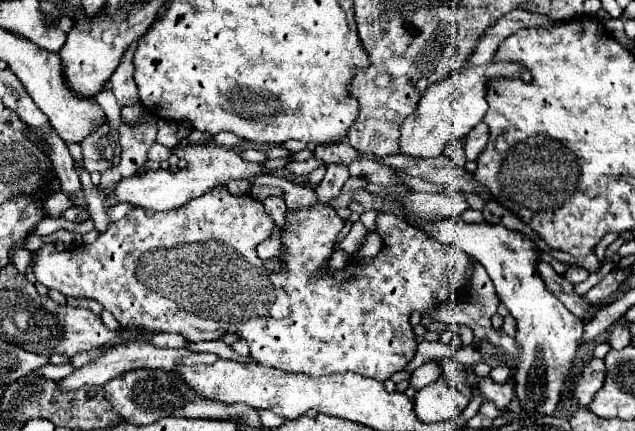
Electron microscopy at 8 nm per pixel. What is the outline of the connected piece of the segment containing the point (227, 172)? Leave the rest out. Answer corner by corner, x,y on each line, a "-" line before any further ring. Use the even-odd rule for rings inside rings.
192,145
190,147
190,165
186,167
186,171
178,171
173,173
169,169
159,168
158,170
146,172
146,175
132,175
124,181
120,181
114,191
110,195
118,197
118,201
132,201
144,209
152,209
152,211
166,211
166,209
176,209
182,207
184,203
188,203
190,199
196,199
208,191
212,191
214,187
226,185
230,179
244,179
250,181
258,175
278,175
284,177
296,185
308,185
308,177
300,175
294,177
290,171
286,169
278,169
278,171
268,171
264,167
264,163
250,163
244,161
236,151
232,149
224,149
220,145

